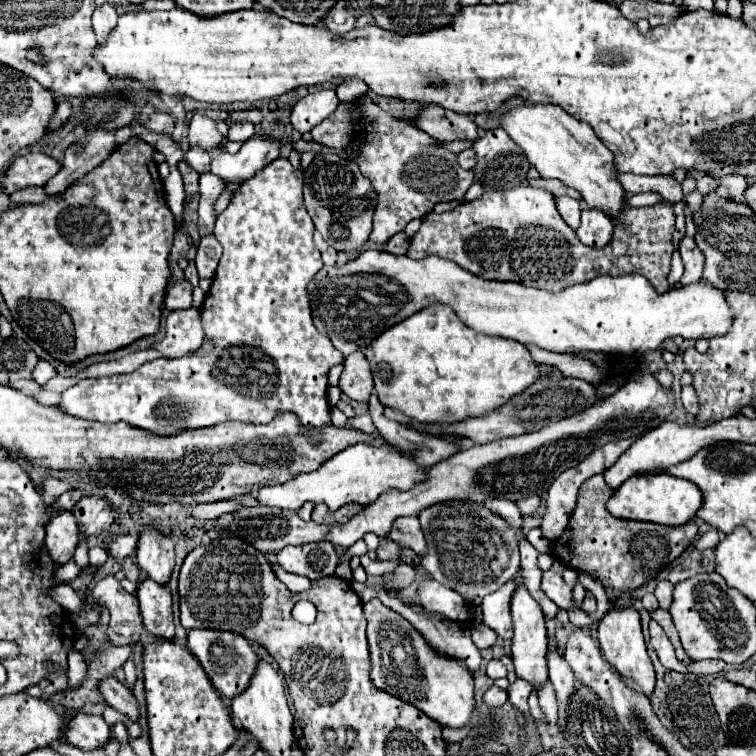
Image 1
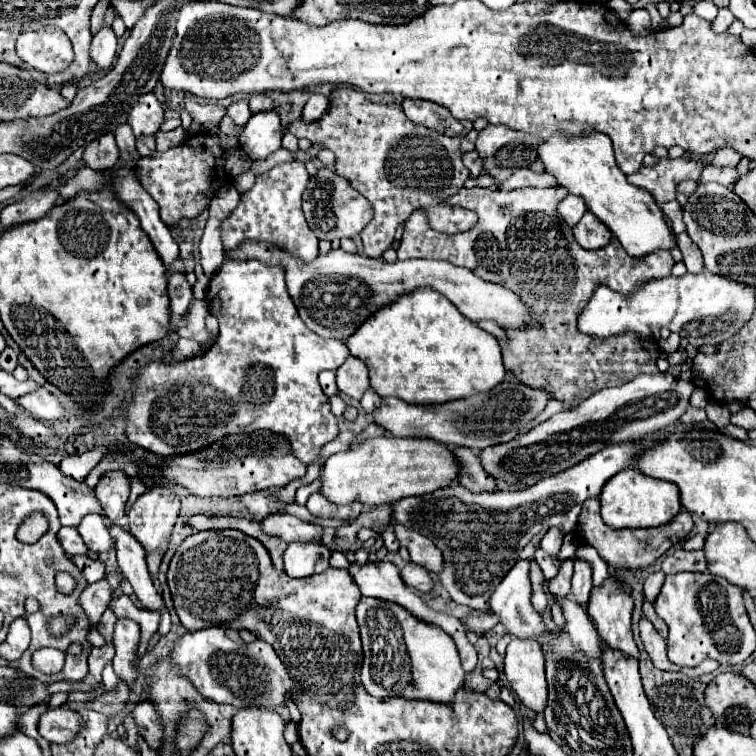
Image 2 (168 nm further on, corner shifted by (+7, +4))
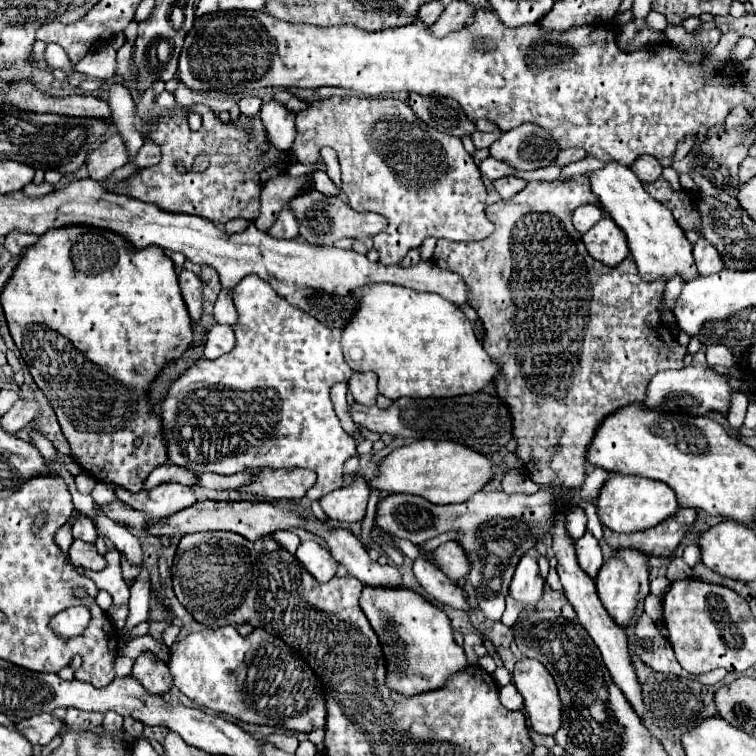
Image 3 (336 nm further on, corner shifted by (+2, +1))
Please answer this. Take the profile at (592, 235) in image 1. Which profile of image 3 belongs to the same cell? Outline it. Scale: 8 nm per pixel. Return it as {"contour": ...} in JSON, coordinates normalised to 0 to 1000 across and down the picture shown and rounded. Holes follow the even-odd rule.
{"contour":[[[803,284],[795,287],[771,311],[771,321],[784,343],[790,343],[806,353],[821,348],[821,343],[827,343],[832,337],[827,308]]]}

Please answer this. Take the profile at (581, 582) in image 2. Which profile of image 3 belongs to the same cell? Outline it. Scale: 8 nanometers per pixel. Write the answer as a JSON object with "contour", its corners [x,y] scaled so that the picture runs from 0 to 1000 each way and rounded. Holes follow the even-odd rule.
{"contour":[[[774,702],[774,708],[761,718],[761,731],[763,731],[763,742],[766,750],[782,763],[787,766],[795,747],[798,747],[798,737],[795,737],[795,724],[792,718],[784,713],[784,708],[779,702]]]}

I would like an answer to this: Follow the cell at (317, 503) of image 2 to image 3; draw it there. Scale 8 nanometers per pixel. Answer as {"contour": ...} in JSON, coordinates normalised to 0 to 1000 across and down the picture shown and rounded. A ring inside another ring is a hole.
{"contour":[[[472,634],[472,639],[464,639],[462,644],[427,655],[422,665],[435,687],[446,692],[470,692],[483,684],[485,660],[488,644],[483,644],[483,634]]]}

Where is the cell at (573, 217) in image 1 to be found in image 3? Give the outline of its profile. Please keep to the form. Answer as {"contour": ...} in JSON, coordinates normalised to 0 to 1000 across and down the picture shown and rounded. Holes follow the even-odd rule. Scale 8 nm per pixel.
{"contour":[[[776,269],[776,271],[769,271],[769,274],[763,274],[763,276],[758,279],[758,298],[761,298],[761,303],[763,303],[766,308],[774,308],[774,306],[779,306],[795,287],[798,287],[798,279],[795,279],[790,271]]]}

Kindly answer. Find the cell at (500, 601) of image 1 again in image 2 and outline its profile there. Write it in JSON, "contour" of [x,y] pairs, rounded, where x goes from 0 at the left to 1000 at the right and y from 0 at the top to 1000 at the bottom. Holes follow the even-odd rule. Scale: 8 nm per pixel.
{"contour":[[[685,741],[648,791],[648,807],[659,812],[669,833],[685,844],[717,841],[722,833],[714,812],[701,796],[704,775],[698,754],[701,743]]]}

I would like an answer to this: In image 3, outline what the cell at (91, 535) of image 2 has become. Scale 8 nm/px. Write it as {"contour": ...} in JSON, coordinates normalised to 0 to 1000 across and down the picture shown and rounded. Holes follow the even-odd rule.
{"contour":[[[104,684],[104,687],[97,692],[97,710],[99,710],[99,713],[110,713],[110,716],[115,716],[115,718],[126,718],[126,716],[128,716],[128,700],[126,700],[126,694],[120,692],[120,687]]]}

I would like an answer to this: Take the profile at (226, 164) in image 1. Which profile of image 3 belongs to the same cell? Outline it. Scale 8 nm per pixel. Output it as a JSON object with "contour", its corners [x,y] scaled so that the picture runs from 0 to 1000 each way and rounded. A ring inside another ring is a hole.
{"contour":[[[351,134],[343,147],[343,155],[353,176],[353,189],[369,200],[382,200],[390,184],[390,149],[380,147],[369,136]]]}

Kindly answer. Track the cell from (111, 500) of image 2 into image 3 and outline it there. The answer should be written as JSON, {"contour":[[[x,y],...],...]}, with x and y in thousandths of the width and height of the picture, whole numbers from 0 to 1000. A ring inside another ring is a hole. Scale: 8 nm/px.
{"contour":[[[218,612],[218,615],[213,615],[213,618],[205,618],[205,620],[197,626],[197,631],[192,634],[192,647],[202,647],[202,644],[208,644],[210,639],[242,639],[242,642],[255,642],[255,639],[258,639],[258,631],[255,631],[255,626],[250,626],[250,623],[242,620],[242,618]]]}

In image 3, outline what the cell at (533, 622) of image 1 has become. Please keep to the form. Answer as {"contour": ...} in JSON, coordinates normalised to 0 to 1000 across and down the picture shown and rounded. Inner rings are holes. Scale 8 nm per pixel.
{"contour":[[[689,872],[681,877],[679,903],[694,925],[702,962],[718,972],[734,972],[742,962],[742,927],[726,888],[710,872]]]}

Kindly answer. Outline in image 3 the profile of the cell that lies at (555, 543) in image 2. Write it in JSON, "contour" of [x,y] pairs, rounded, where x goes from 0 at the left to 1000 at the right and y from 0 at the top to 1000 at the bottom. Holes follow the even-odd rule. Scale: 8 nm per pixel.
{"contour":[[[758,676],[758,681],[750,681],[747,684],[747,702],[750,702],[753,713],[766,716],[774,705],[774,692],[776,692],[776,684],[771,676]]]}

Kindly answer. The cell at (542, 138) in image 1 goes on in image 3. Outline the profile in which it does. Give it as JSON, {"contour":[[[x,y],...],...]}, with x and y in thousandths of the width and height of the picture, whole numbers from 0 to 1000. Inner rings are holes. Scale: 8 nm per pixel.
{"contour":[[[803,213],[798,224],[779,226],[776,231],[782,239],[782,253],[792,263],[798,279],[829,311],[835,340],[843,348],[851,369],[888,369],[898,361],[906,372],[911,372],[922,364],[922,353],[914,337],[914,321],[906,316],[906,308],[896,298],[890,282],[853,253],[851,242],[832,221],[816,213]]]}

